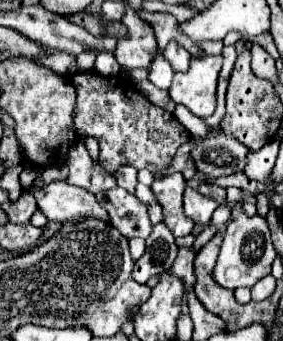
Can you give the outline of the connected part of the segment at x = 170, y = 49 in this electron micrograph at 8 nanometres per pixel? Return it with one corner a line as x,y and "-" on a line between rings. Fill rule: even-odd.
171,40
171,42
167,44
167,48
163,50
163,54
165,54
165,58
171,62
173,70
177,70
177,72
185,72
185,68
189,68
191,54
189,54
183,46
179,46
175,40

